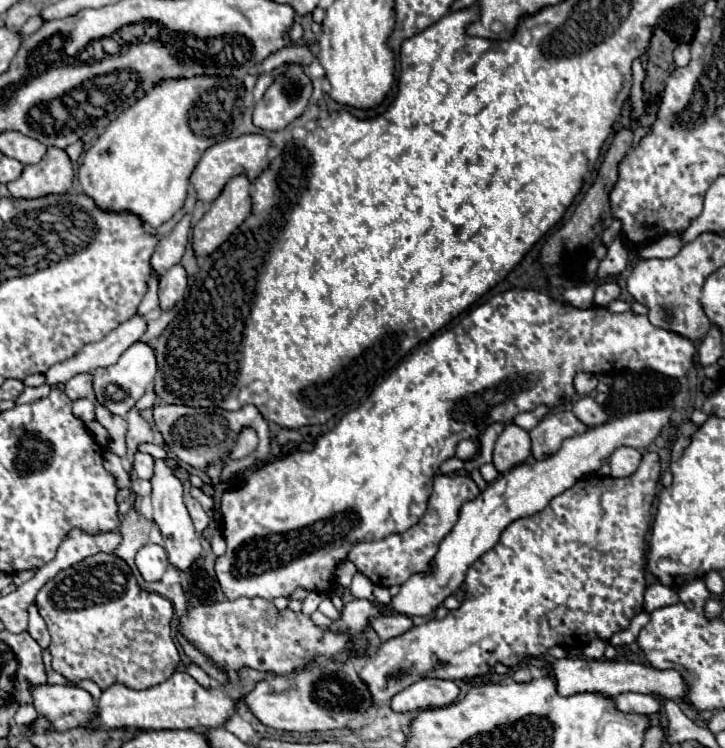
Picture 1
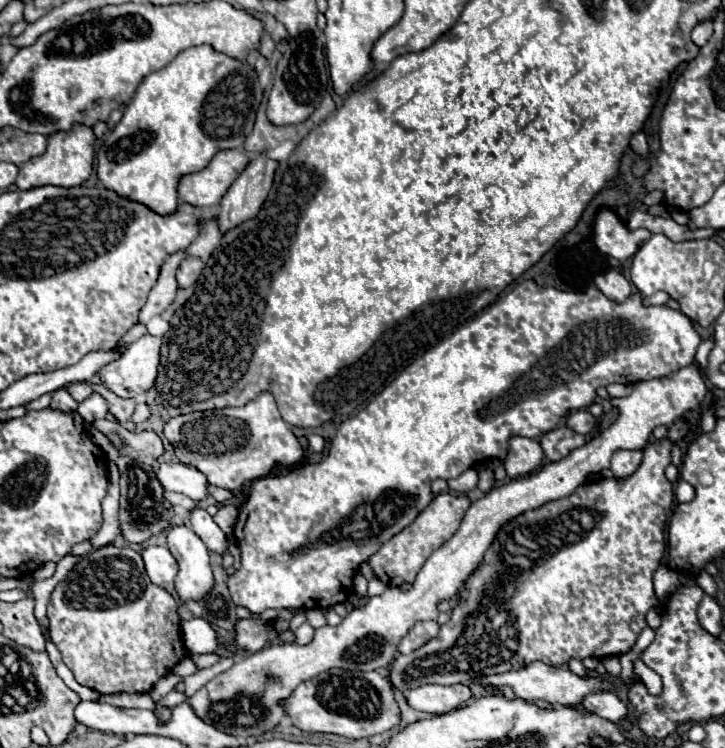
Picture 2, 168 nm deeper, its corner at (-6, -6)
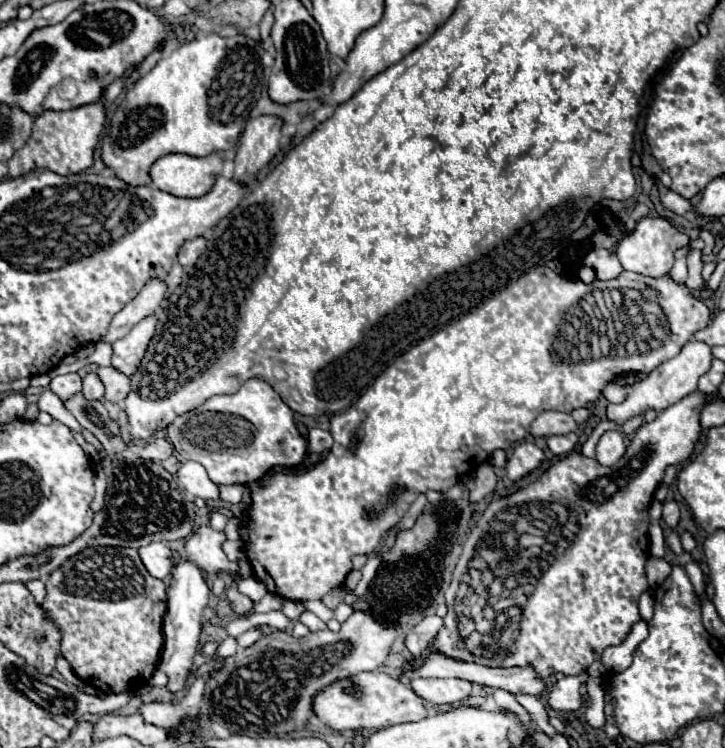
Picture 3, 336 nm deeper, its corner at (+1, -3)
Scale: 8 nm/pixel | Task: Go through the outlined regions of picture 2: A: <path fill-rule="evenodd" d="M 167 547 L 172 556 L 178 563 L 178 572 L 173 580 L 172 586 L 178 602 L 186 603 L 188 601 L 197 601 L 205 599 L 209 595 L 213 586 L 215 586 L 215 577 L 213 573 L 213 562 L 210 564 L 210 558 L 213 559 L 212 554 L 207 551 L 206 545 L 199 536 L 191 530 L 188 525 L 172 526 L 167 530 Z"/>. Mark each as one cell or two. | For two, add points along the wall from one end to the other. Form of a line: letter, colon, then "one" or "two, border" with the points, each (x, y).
A: one

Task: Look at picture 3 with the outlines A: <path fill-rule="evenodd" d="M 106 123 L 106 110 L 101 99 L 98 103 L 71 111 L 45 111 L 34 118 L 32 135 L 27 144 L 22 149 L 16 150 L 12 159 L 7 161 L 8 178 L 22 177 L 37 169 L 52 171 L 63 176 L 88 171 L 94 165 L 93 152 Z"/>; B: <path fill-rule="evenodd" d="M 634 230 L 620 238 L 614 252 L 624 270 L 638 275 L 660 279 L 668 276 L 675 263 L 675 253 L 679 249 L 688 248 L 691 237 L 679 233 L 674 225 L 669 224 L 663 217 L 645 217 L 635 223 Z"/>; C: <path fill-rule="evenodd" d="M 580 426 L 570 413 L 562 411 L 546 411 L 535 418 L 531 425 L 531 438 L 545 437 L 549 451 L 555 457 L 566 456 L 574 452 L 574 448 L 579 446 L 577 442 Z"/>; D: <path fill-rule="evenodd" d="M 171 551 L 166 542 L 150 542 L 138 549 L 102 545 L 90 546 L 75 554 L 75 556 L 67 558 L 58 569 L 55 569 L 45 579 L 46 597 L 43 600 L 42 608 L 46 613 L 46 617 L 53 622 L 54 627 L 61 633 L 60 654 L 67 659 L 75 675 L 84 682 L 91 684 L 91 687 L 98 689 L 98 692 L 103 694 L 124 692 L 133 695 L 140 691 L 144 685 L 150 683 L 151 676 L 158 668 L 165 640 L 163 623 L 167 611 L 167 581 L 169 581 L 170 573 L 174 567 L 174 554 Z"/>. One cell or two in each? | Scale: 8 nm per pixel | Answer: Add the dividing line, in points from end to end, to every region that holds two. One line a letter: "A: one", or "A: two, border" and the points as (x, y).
A: one
B: one
C: two, border (578, 433), (573, 431), (565, 434), (551, 434), (545, 437)
D: two, border (138, 549), (138, 556), (146, 569), (156, 578), (166, 581)

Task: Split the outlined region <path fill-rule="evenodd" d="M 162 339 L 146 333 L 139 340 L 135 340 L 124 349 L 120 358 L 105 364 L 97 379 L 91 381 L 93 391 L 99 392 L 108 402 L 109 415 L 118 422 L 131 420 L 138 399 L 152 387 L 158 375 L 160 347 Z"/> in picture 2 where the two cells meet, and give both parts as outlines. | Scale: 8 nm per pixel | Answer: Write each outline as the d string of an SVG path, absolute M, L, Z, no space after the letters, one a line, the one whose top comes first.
M146 333L139 340L135 340L124 349L120 358L105 364L97 376L101 384L112 390L121 398L142 398L146 391L152 387L158 375L160 347L162 339Z
M94 379L91 381L93 391L99 392L108 402L109 415L118 422L124 423L131 420L138 398L121 398L109 390L108 387L101 384L101 381Z

